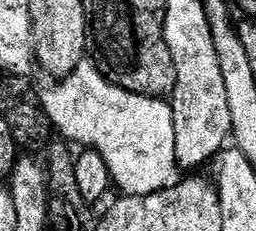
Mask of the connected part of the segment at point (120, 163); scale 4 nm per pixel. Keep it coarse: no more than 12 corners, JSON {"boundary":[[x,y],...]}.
{"boundary":[[92,60],[44,98],[50,126],[142,197],[177,184],[173,106]]}

